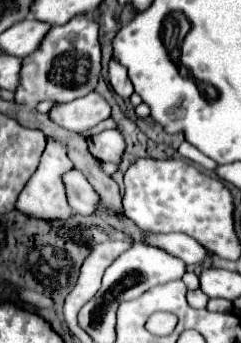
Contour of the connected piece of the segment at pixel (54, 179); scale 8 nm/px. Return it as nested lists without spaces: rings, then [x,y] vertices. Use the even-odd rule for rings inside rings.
[[[49,139],[47,141],[47,149],[41,157],[41,163],[37,167],[37,171],[33,173],[33,177],[29,179],[29,183],[25,185],[25,189],[19,195],[17,201],[17,209],[23,211],[29,217],[43,217],[43,219],[59,219],[63,223],[67,223],[71,219],[71,207],[67,205],[67,197],[65,197],[65,189],[61,183],[61,175],[65,171],[69,171],[73,165],[65,155],[65,147],[59,141]]]

